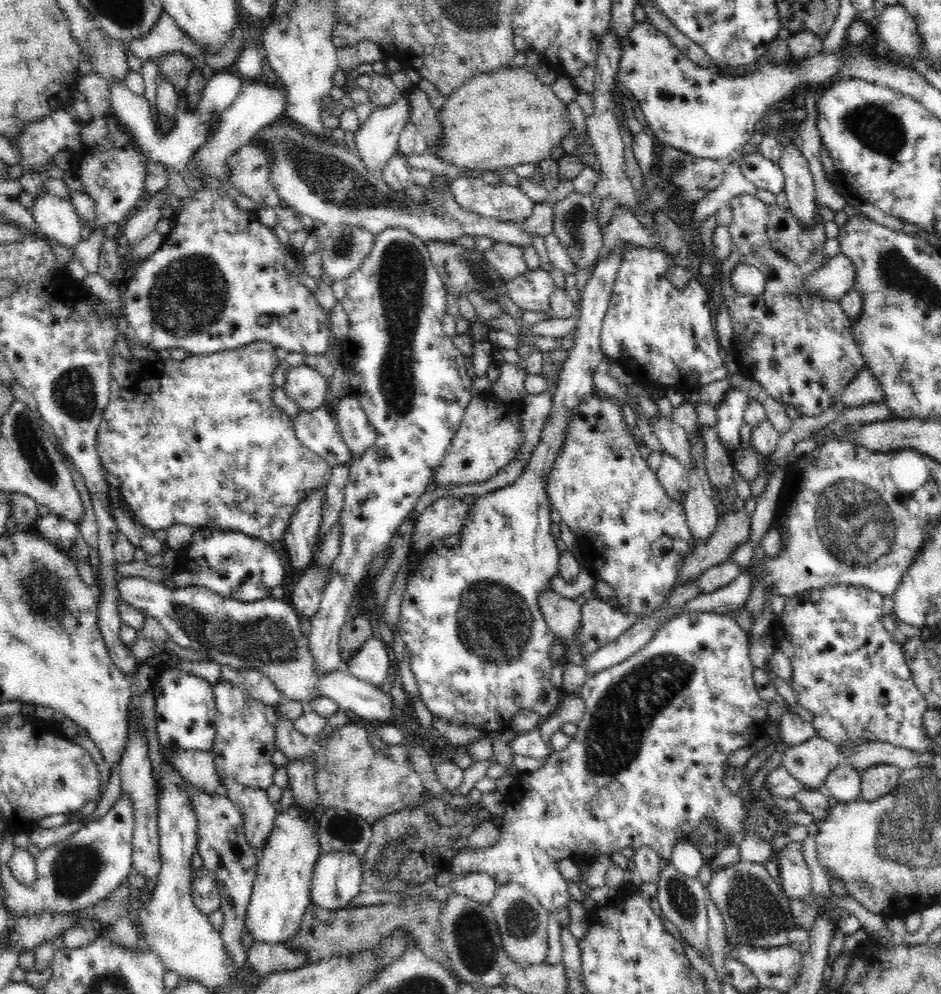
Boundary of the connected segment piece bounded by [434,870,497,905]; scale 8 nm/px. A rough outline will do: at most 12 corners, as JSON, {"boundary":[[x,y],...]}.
{"boundary":[[451,870],[436,874],[438,886],[448,886],[481,905],[491,902],[494,879],[471,872],[456,879]]}

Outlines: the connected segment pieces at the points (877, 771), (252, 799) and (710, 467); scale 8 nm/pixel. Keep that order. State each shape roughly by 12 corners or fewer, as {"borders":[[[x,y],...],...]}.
{"borders":[[[893,764],[861,773],[860,797],[872,802],[902,782]],[[220,779],[240,810],[249,845],[261,852],[281,805],[264,789]],[[716,427],[700,428],[710,483],[731,486],[735,470]]]}

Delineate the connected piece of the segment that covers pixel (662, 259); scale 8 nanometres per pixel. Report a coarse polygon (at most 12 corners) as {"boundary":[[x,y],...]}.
{"boundary":[[630,249],[601,350],[636,383],[695,389],[729,375],[695,267]]}

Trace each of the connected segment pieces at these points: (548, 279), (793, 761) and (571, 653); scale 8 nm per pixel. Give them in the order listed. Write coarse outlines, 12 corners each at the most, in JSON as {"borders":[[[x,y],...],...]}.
{"borders":[[[528,269],[508,282],[512,302],[554,318],[554,279]],[[813,737],[788,746],[781,765],[804,789],[823,789],[845,756]],[[550,590],[538,606],[565,644],[566,661],[583,666],[574,641],[580,604]]]}

